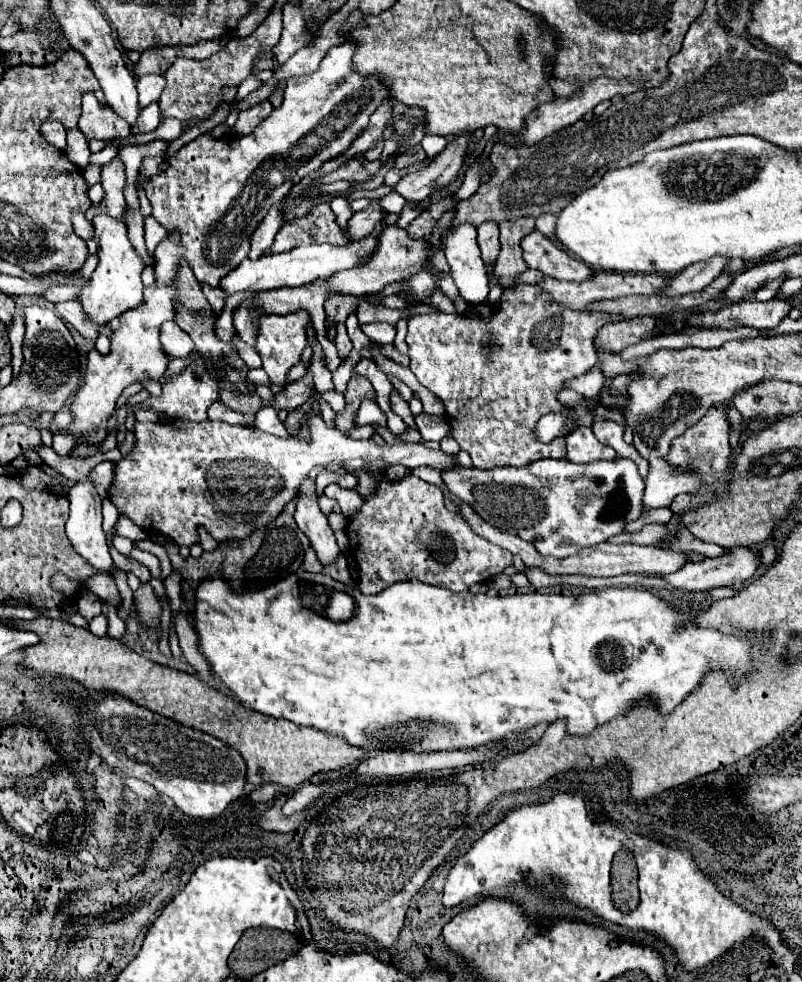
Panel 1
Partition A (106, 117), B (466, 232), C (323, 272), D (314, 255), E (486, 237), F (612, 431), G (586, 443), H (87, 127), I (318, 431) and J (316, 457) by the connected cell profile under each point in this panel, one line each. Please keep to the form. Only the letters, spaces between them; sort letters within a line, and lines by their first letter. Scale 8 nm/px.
A H
B
C D
E
F
G
I J

